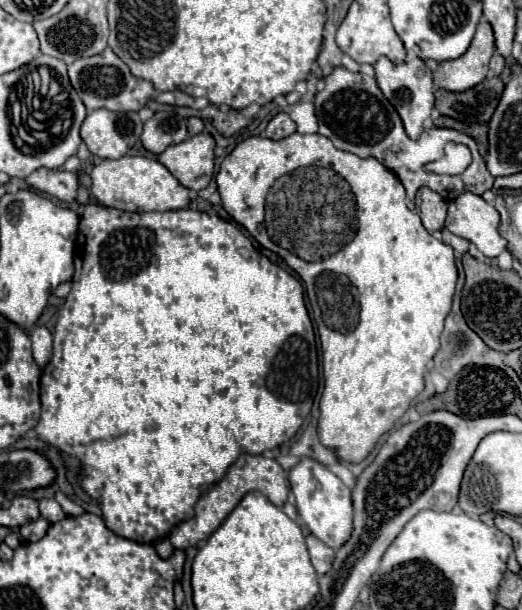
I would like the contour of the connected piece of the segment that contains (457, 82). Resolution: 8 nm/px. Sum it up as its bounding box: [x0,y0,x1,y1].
[426,16,494,92]

